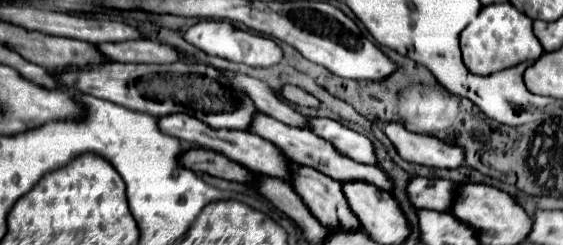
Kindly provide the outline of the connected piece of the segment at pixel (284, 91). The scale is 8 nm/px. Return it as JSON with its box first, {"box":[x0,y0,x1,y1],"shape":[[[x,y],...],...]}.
{"box":[280,85,320,107],"shape":[[[284,85],[284,87],[280,89],[280,97],[284,97],[284,99],[290,101],[290,103],[296,103],[296,105],[320,107],[320,101],[316,101],[316,97],[312,97],[310,93],[306,93],[304,89],[294,87],[294,85]]]}

